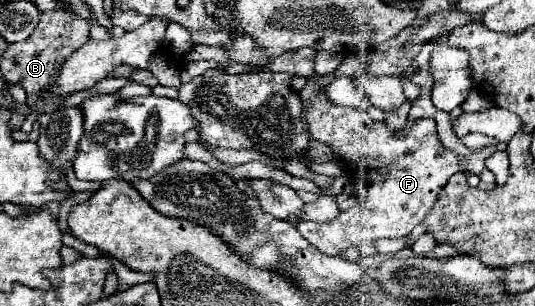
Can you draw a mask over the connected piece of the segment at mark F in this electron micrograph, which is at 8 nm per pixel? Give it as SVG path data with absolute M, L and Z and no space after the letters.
M321 92L311 100L309 126L313 138L329 144L347 164L345 168L367 164L359 166L359 174L355 174L359 180L363 180L361 184L367 188L367 198L349 212L341 212L341 228L333 230L331 222L301 220L297 224L297 230L327 256L339 256L347 248L359 248L361 242L407 236L427 216L433 202L437 200L437 192L455 172L471 170L479 174L485 168L487 156L497 150L495 146L483 146L473 150L465 160L457 152L443 146L435 130L435 120L431 118L407 122L403 130L391 132L387 122L373 122L363 110L327 104Z

